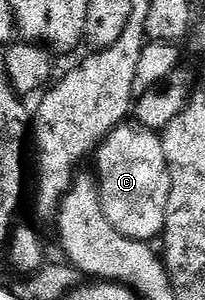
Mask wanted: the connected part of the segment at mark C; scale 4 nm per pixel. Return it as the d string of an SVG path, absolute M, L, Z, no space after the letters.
M124 122L99 146L96 160L101 202L111 225L128 239L154 241L167 222L172 188L162 137L156 131Z

